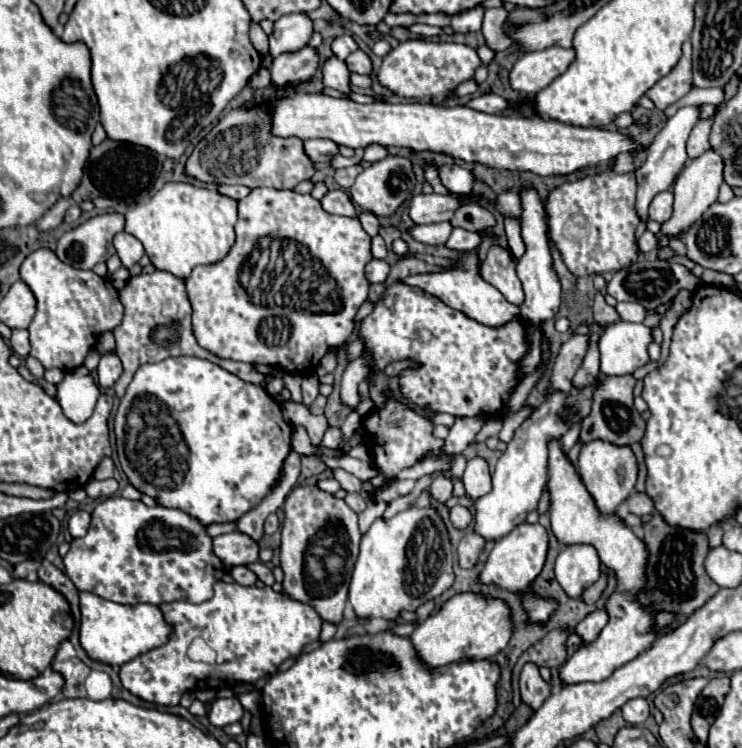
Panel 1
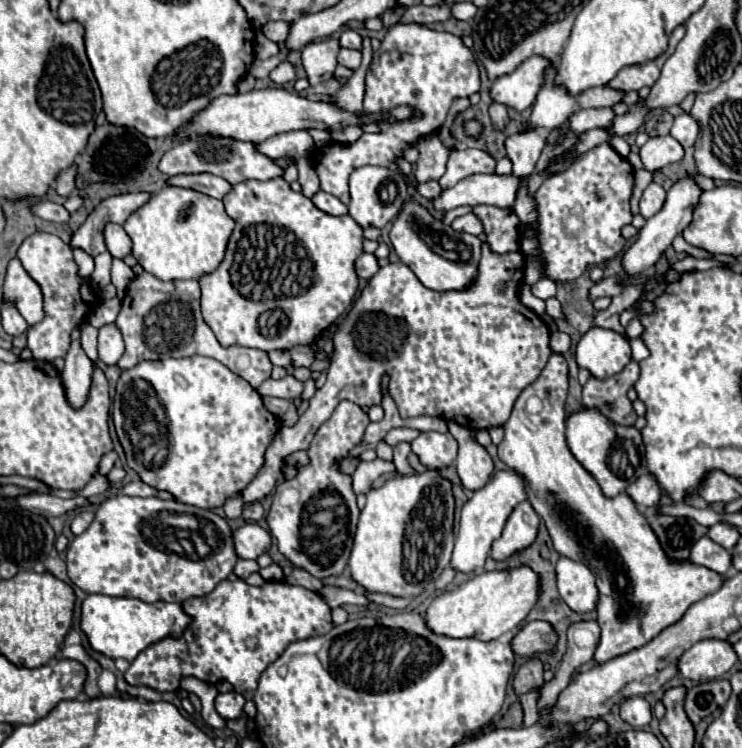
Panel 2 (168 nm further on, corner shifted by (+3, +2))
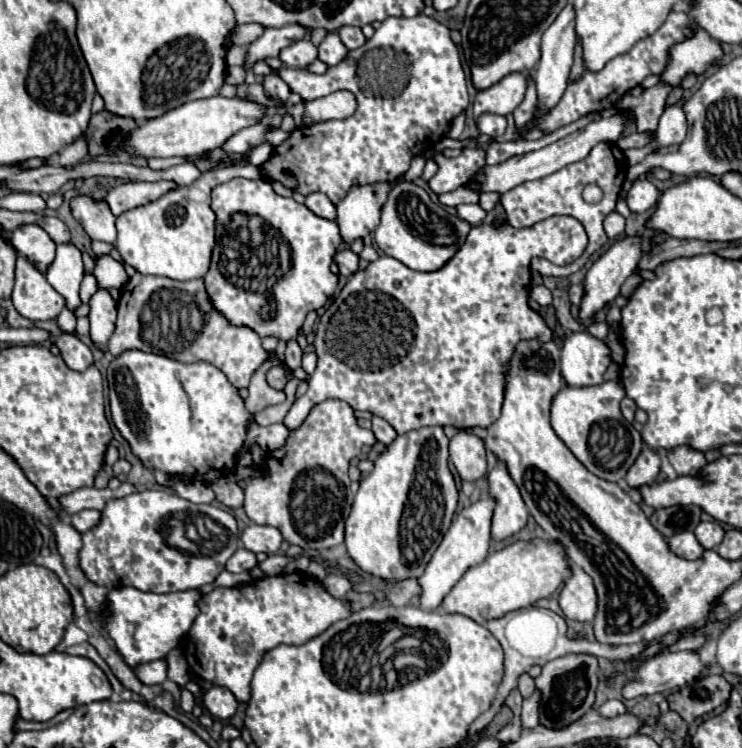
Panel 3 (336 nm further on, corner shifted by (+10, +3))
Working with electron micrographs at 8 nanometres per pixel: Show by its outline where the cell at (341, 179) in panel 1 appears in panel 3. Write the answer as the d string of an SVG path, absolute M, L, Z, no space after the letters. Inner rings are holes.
M423 13L409 19L387 17L363 47L349 51L345 61L329 67L323 75L289 67L273 73L279 75L289 85L291 93L297 93L303 101L315 101L339 89L351 91L357 99L357 111L347 119L329 119L293 129L289 133L289 141L277 145L273 155L259 167L263 179L279 181L301 195L315 191L325 193L331 203L339 203L353 185L371 185L401 177L409 169L411 159L439 143L443 135L447 135L451 121L469 105L465 73L459 61L459 51L449 37L449 29Z

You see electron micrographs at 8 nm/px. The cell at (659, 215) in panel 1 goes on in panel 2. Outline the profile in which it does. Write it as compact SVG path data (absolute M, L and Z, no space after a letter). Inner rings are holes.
M652 182L652 184L648 184L648 188L642 194L640 214L644 218L652 218L656 212L660 212L660 208L664 206L664 202L666 202L666 190L660 184Z

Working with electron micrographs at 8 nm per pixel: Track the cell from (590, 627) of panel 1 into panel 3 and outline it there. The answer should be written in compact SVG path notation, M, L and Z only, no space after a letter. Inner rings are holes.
M537 691L533 693L533 697L523 701L521 725L523 725L523 729L533 729L539 725L539 693Z

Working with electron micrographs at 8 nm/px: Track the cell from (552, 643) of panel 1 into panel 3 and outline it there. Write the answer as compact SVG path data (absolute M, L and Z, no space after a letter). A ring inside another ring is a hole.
M525 673L525 675L521 675L521 677L519 677L519 687L517 687L517 689L521 691L523 699L527 699L527 697L531 697L531 695L533 695L533 691L535 691L535 683L533 683L533 679Z

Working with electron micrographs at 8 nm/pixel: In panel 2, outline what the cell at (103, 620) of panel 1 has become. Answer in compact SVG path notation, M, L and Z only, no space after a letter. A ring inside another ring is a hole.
M88 594L82 602L82 620L80 628L84 630L90 646L108 656L108 658L124 658L132 662L144 648L150 644L166 638L166 636L180 636L182 630L188 626L190 618L182 612L180 604L170 602L152 602L146 604L136 598L114 598L104 594Z

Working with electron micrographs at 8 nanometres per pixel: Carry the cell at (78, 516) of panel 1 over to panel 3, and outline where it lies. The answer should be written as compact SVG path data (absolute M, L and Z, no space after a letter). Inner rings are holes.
M85 509L85 511L81 511L81 513L71 515L71 523L73 523L75 529L81 531L81 533L93 529L93 527L99 523L99 519L101 519L101 513L95 511L95 509Z

